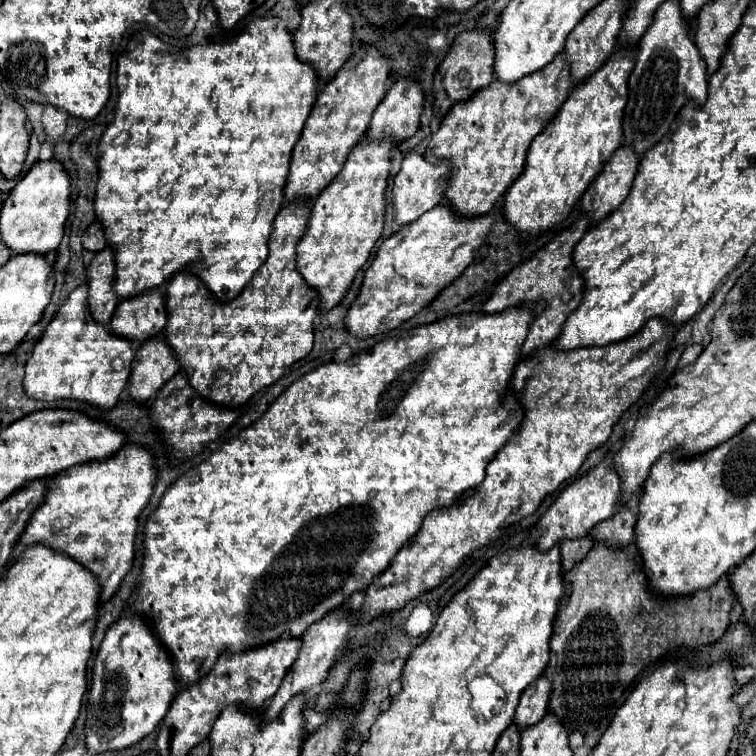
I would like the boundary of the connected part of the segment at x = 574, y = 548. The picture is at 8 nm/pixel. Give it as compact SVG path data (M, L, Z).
M584 535L584 537L576 537L576 539L564 539L560 543L560 553L562 553L562 569L568 571L572 569L580 559L584 559L584 555L592 549L592 535Z

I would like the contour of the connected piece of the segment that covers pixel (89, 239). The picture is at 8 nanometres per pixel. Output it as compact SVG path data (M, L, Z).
M92 223L86 231L86 235L82 237L82 245L84 249L90 249L90 251L100 251L106 247L106 237L104 237L104 229L100 227L100 223Z

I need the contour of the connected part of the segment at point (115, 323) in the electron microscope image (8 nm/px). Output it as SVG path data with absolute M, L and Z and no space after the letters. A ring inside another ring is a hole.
M156 287L122 301L112 315L110 327L116 335L128 335L128 339L136 339L136 343L140 343L148 337L162 335L166 323L166 295L164 289Z

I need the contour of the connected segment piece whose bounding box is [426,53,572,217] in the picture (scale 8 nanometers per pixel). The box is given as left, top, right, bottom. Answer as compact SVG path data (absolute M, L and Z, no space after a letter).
M558 53L544 69L524 75L524 79L516 83L494 79L488 87L484 87L484 91L476 91L472 99L454 103L442 119L438 131L428 143L426 159L452 161L446 201L460 215L474 217L488 213L522 173L532 139L556 115L558 107L566 101L572 89L570 63L564 57L564 53Z

